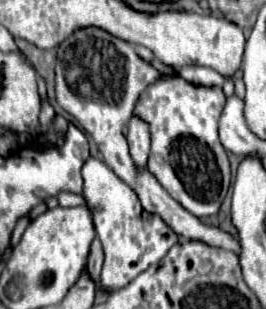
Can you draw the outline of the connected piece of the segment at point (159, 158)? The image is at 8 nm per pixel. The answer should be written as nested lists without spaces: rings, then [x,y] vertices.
[[[162,78],[156,84],[148,86],[134,108],[134,114],[144,118],[150,124],[152,148],[148,158],[148,170],[156,176],[156,180],[164,186],[164,190],[182,204],[190,214],[198,218],[214,216],[220,212],[222,200],[230,188],[230,162],[226,150],[218,140],[218,120],[224,108],[226,96],[220,86],[196,86],[186,82],[184,78]]]

